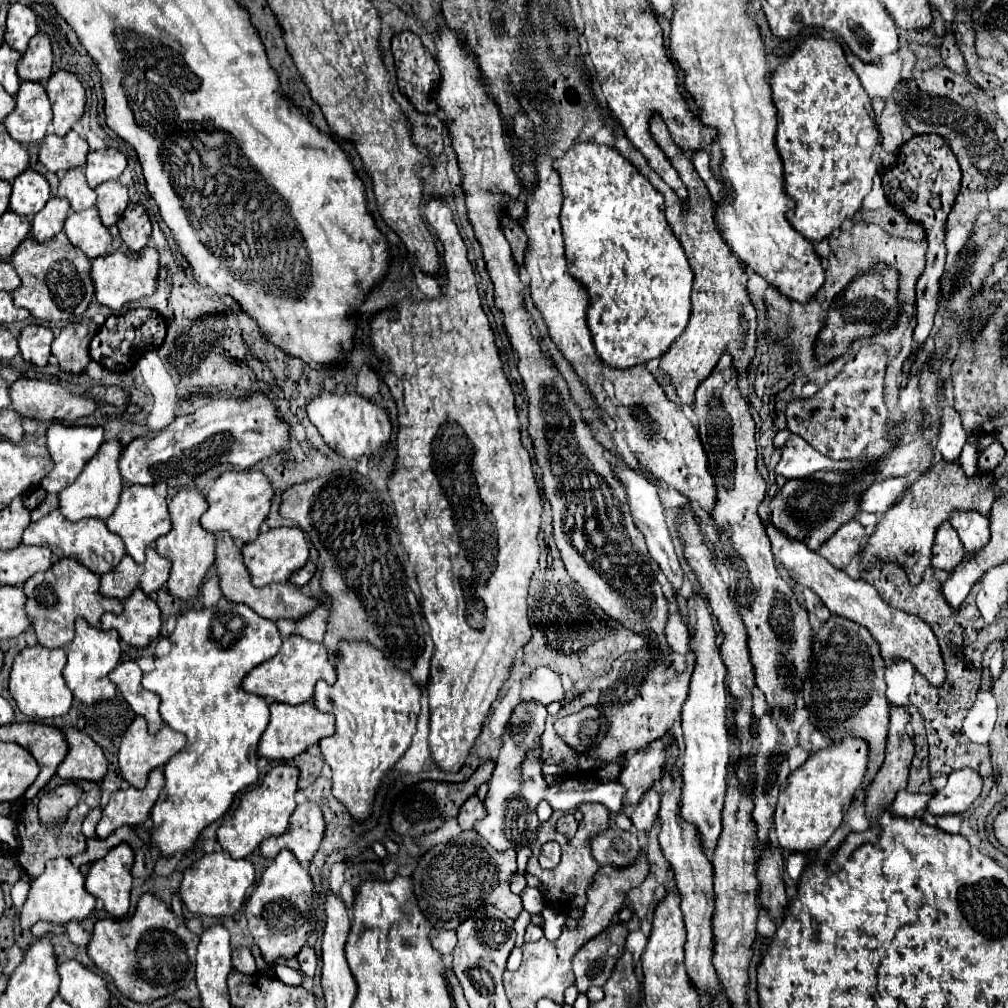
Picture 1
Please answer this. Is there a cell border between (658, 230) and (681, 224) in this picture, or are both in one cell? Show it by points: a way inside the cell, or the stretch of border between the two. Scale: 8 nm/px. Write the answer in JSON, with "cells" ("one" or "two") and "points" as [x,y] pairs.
{"cells":"two","points":[[625,158],[650,180],[656,190],[659,190],[664,195],[666,220],[672,227],[676,238],[680,241],[693,272],[691,304]]}

